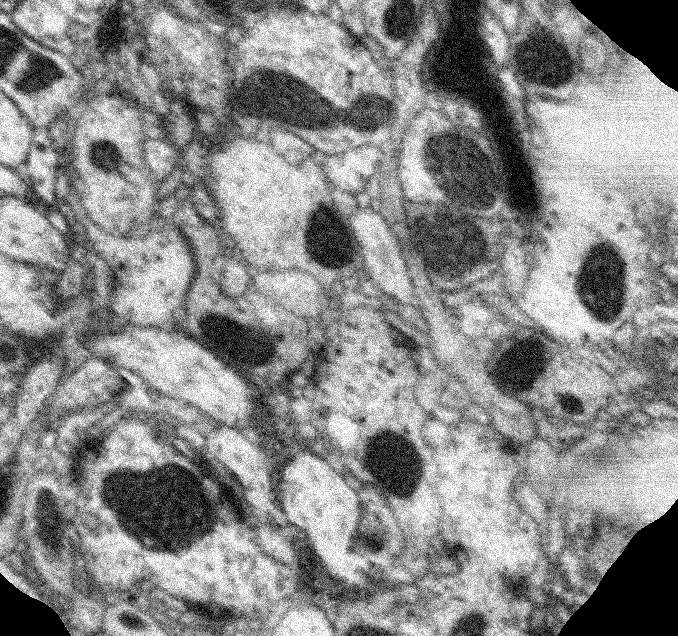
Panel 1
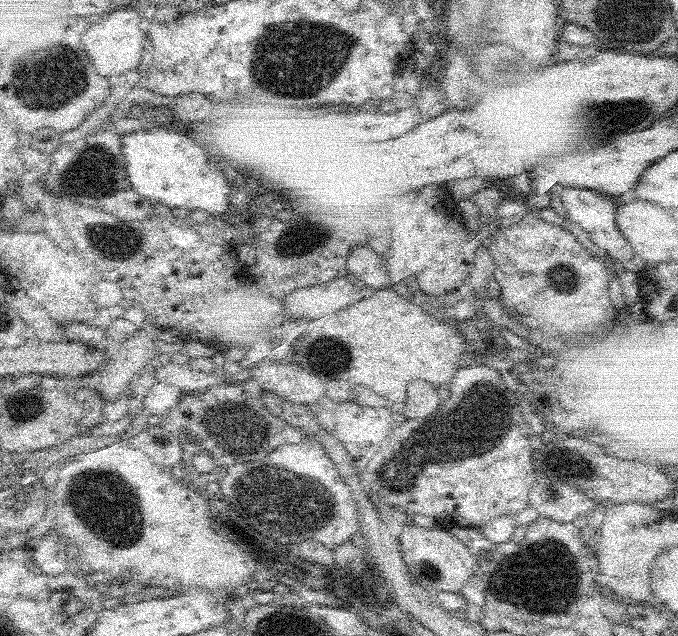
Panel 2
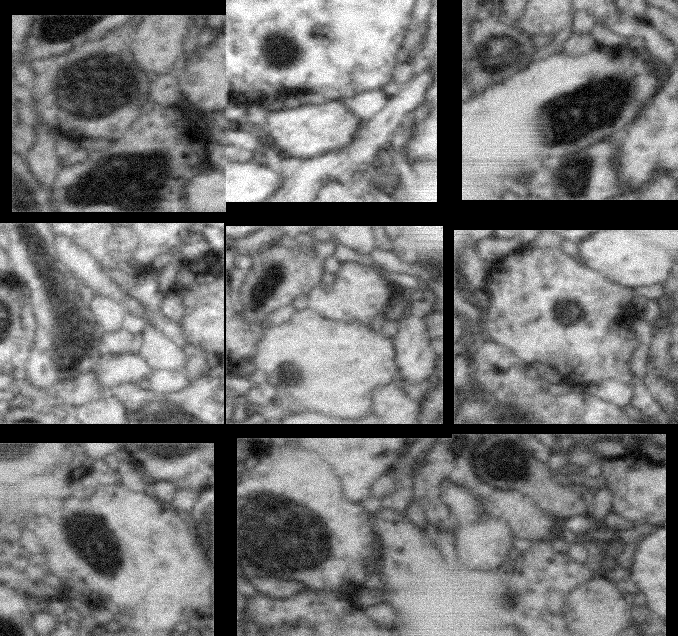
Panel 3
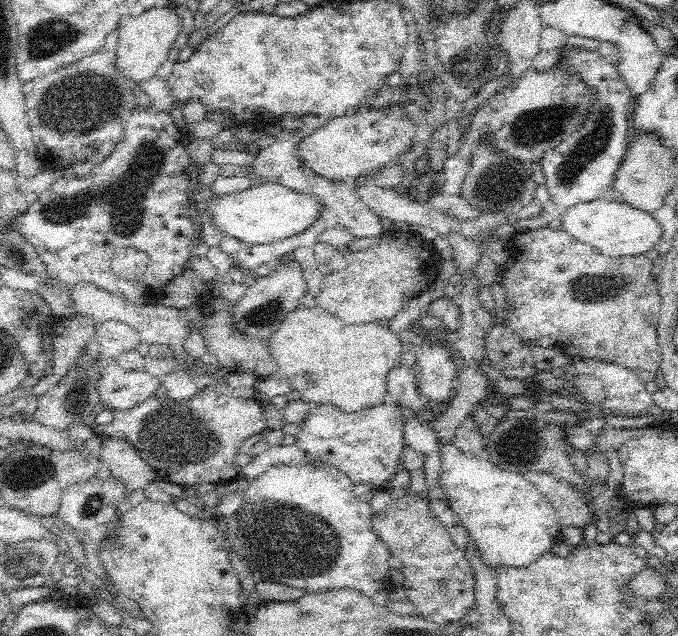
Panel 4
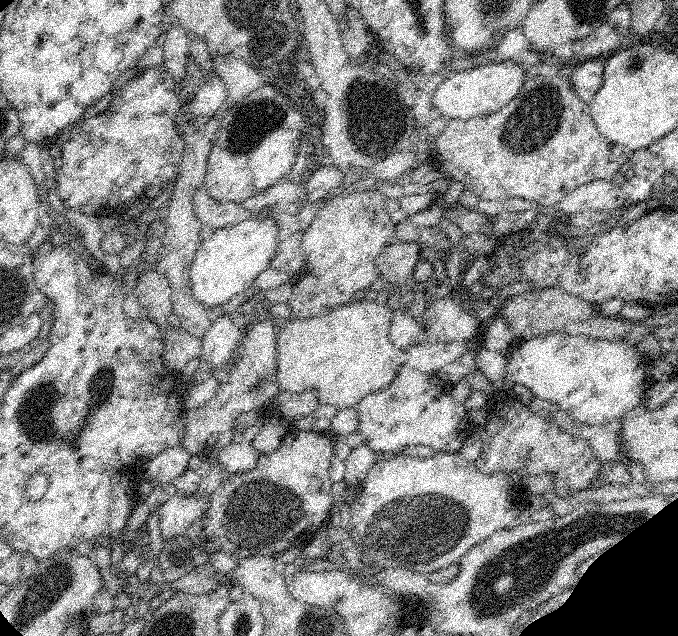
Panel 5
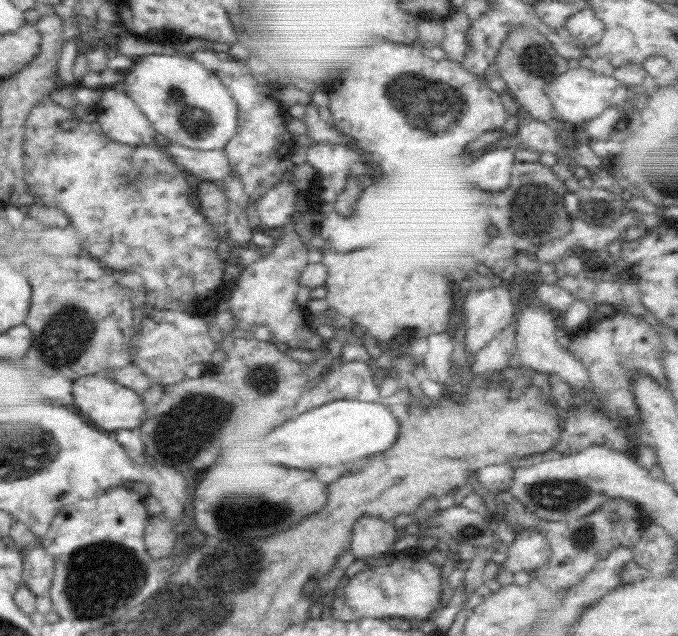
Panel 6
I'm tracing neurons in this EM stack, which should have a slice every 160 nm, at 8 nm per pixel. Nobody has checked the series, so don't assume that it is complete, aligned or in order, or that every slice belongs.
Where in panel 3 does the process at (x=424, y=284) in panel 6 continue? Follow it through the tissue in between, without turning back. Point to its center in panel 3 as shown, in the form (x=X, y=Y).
(x=331, y=368)

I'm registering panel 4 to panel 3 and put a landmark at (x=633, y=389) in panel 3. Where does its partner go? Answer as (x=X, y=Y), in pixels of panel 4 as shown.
(x=644, y=358)

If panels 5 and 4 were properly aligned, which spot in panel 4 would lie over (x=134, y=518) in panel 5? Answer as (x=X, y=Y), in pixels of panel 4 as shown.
(x=64, y=364)

